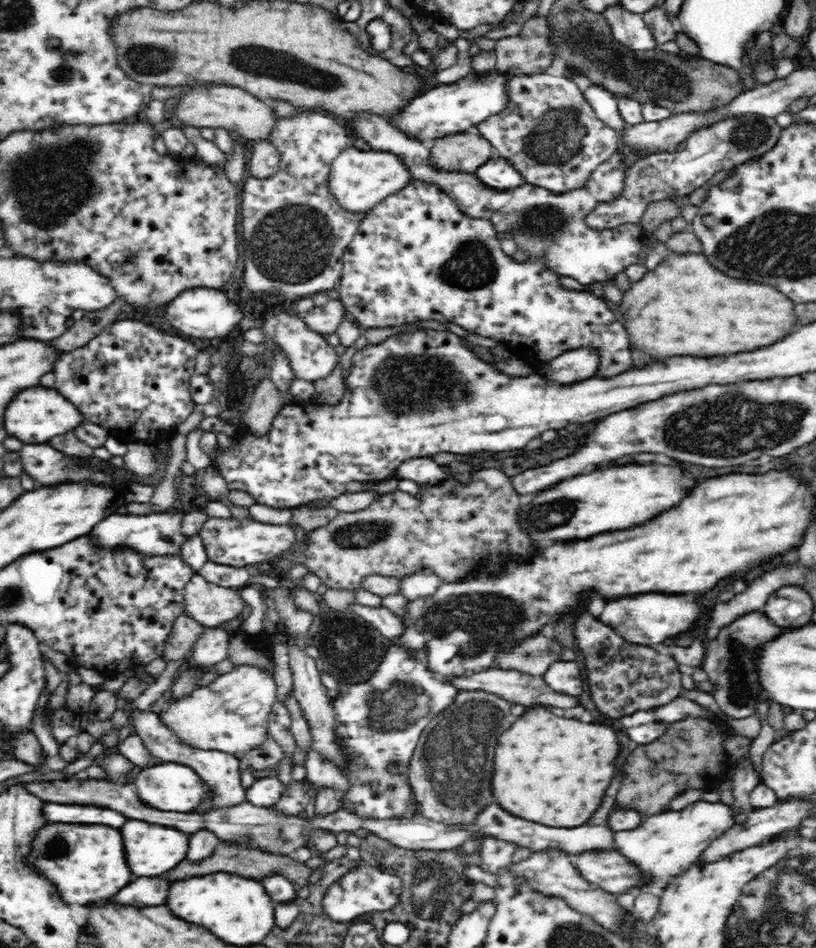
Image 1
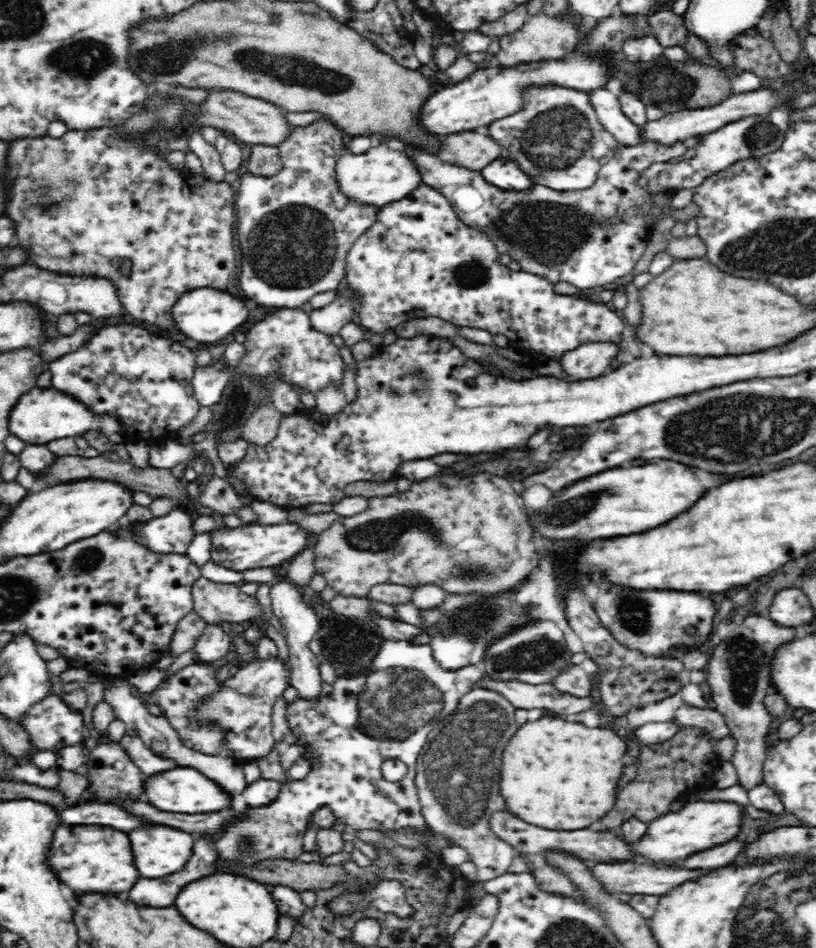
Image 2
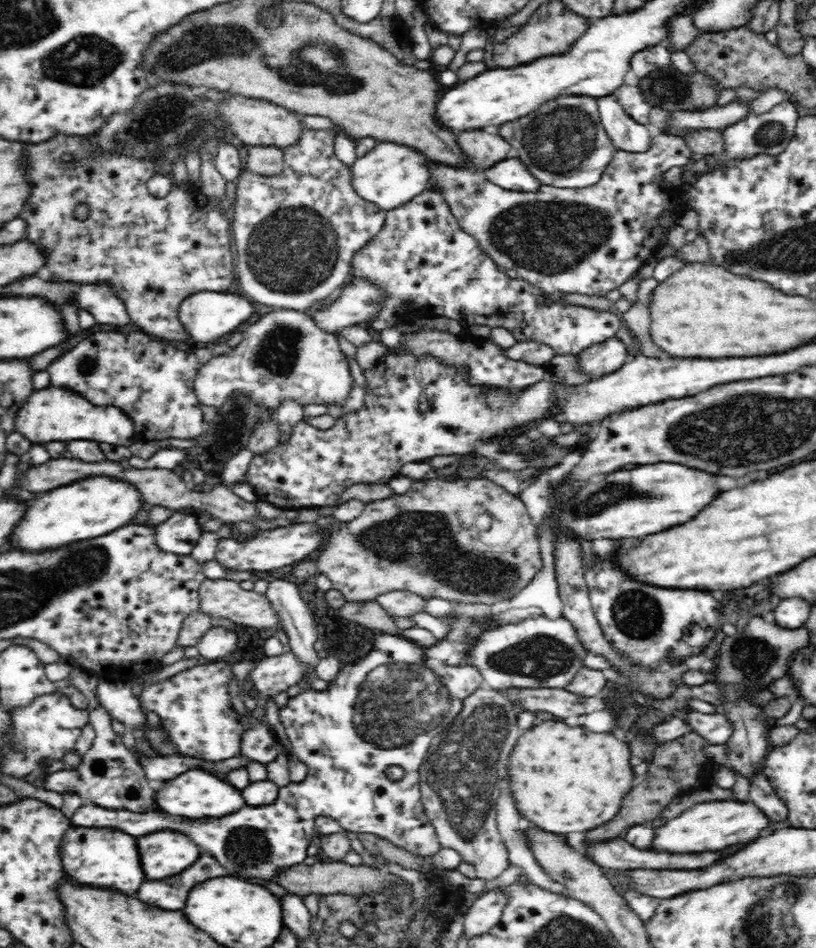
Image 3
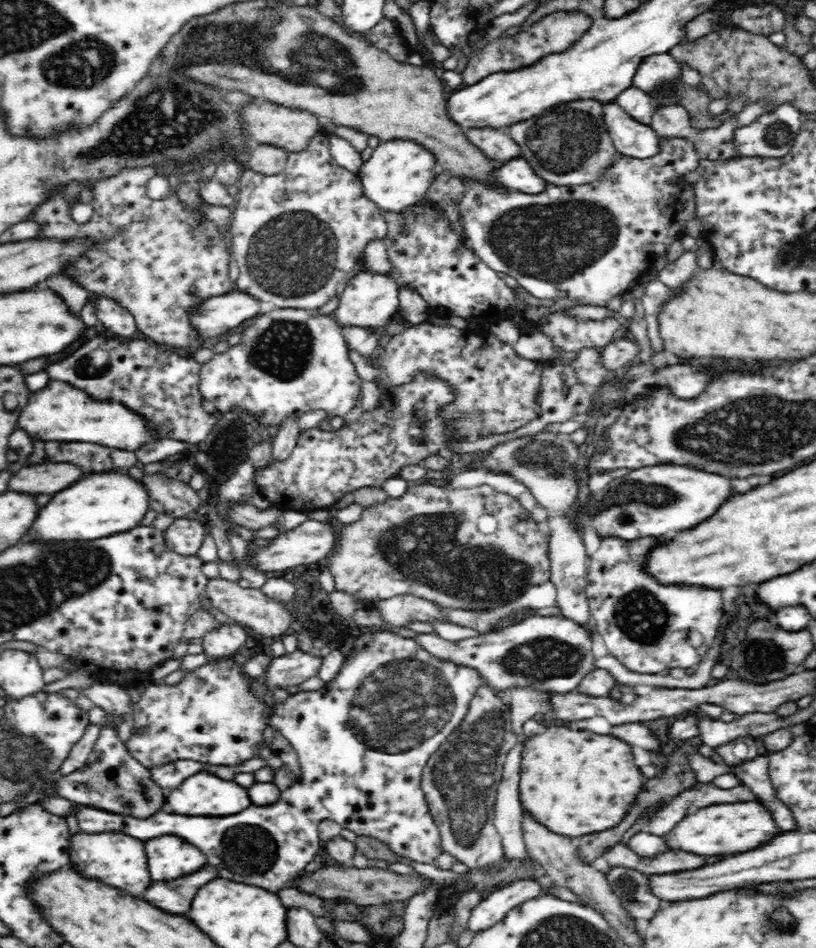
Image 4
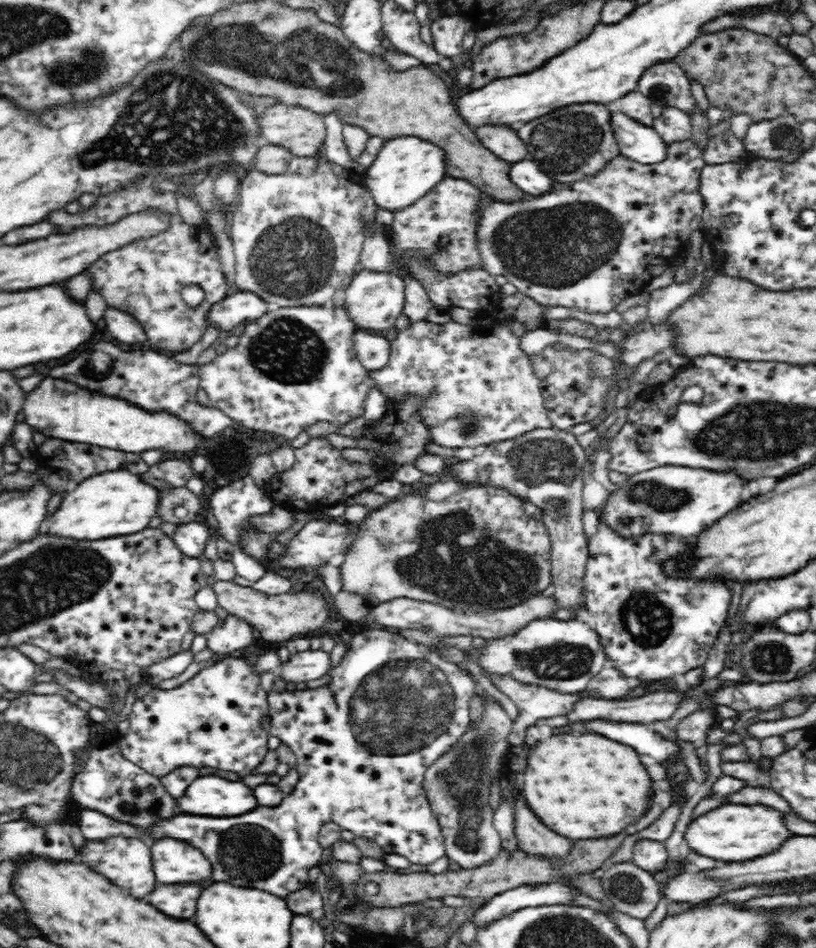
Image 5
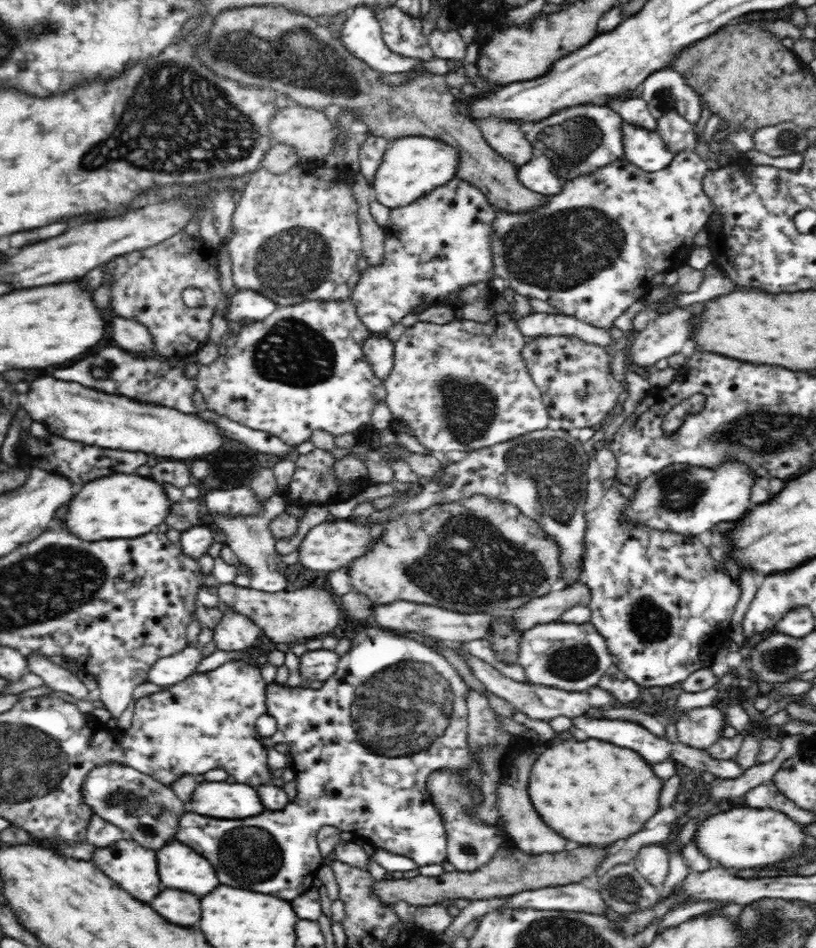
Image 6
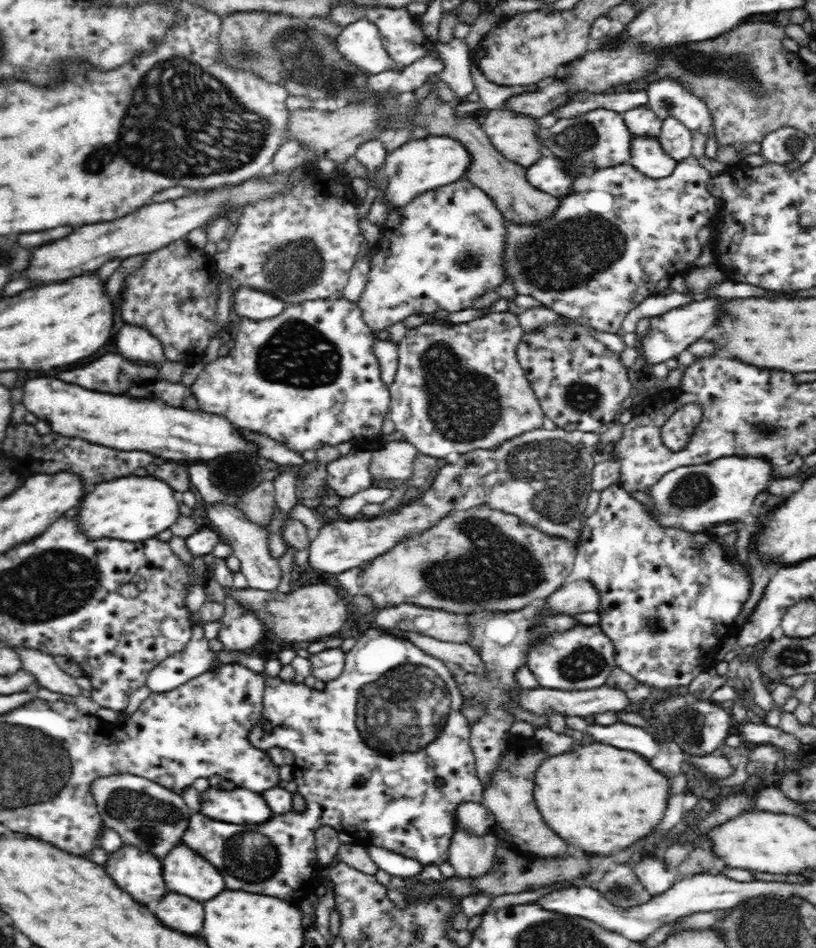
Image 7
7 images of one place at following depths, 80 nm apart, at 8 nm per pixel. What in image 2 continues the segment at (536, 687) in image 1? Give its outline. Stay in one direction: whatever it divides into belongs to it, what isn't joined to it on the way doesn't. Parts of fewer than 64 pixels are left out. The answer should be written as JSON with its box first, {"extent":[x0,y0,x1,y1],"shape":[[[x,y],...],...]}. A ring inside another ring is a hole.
{"extent":[478,677,594,714],"shape":[[[484,677],[478,687],[499,692],[518,708],[534,710],[534,708],[546,708],[558,714],[576,714],[594,708],[593,699],[577,697],[567,692],[560,692],[553,684],[525,684],[524,682],[493,682]]]}

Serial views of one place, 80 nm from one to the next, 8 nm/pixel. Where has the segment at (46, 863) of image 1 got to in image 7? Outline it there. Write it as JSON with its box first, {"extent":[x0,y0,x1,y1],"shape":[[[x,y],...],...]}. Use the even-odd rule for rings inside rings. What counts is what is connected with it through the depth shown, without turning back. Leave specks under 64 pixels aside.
{"extent":[106,844,166,902],"shape":[[[124,844],[117,852],[108,854],[107,864],[106,872],[110,874],[110,878],[114,878],[114,882],[136,902],[158,902],[166,894],[162,861],[152,856],[152,853]]]}

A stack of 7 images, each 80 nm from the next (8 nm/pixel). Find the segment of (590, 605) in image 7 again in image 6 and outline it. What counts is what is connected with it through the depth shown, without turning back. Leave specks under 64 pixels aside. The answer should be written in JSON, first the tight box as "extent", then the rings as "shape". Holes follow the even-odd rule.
{"extent":[511,581,592,631],"shape":[[[575,581],[573,584],[568,584],[564,590],[550,592],[549,594],[546,594],[546,596],[542,596],[542,598],[534,598],[534,600],[530,600],[526,606],[514,610],[514,614],[512,614],[511,618],[513,618],[515,627],[518,630],[527,631],[537,624],[546,624],[560,620],[562,614],[566,613],[573,607],[580,605],[583,601],[589,601],[587,605],[588,607],[590,602],[592,602],[592,593],[590,593],[590,589],[582,581]]]}

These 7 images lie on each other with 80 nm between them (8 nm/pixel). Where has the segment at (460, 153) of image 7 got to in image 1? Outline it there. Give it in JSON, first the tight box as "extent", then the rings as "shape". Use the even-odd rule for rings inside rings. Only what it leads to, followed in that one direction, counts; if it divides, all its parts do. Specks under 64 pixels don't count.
{"extent":[329,146,412,212],"shape":[[[351,146],[343,150],[331,164],[329,185],[342,208],[350,212],[367,212],[388,196],[406,188],[407,182],[412,179],[408,167],[397,154],[387,150],[357,150]]]}

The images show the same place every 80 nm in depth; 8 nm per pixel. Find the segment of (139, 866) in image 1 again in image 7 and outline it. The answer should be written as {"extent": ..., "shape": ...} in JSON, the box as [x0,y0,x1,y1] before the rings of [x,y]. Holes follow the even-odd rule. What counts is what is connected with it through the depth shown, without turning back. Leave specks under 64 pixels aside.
{"extent":[161,844,226,902],"shape":[[[186,844],[175,845],[174,850],[161,861],[166,888],[172,892],[206,902],[218,896],[222,888],[226,889],[220,872]]]}

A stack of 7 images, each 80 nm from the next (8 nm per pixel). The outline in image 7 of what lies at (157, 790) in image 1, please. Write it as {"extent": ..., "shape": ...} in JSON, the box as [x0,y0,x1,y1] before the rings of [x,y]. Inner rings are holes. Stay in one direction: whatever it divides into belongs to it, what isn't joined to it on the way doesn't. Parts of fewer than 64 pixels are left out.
{"extent":[201,787,274,825],"shape":[[[235,787],[233,790],[226,791],[215,788],[209,788],[201,794],[202,815],[218,821],[233,822],[234,824],[255,824],[259,825],[270,820],[274,816],[272,809],[268,806],[266,800],[261,794],[250,791],[247,788]]]}

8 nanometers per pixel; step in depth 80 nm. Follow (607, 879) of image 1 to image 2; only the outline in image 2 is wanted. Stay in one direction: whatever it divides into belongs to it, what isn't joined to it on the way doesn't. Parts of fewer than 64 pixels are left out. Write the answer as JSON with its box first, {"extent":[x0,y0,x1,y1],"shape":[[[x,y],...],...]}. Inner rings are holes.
{"extent":[587,861,711,897],"shape":[[[587,861],[587,866],[590,866],[590,871],[593,872],[595,879],[601,882],[602,887],[606,891],[614,894],[620,892],[626,892],[626,894],[641,894],[641,895],[654,895],[661,897],[667,895],[678,884],[685,883],[686,880],[696,880],[698,876],[706,875],[706,872],[710,872],[711,869],[684,869],[674,867],[657,868],[653,865],[642,864],[636,862],[623,863],[596,863]]]}

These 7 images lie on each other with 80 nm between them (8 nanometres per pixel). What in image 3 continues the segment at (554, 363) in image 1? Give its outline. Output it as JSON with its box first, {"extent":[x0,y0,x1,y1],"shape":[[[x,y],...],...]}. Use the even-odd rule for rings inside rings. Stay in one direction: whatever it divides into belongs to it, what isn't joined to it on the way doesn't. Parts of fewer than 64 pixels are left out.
{"extent":[578,337,631,378],"shape":[[[616,337],[593,344],[578,354],[581,368],[594,378],[617,371],[631,357],[628,346]]]}

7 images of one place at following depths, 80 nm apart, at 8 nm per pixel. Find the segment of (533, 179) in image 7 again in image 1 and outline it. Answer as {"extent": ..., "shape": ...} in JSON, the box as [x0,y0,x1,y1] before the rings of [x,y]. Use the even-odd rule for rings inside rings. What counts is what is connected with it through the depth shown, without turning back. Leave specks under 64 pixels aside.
{"extent":[474,157,527,191],"shape":[[[497,157],[487,160],[480,168],[475,169],[474,173],[484,186],[497,191],[510,191],[527,183],[508,160]]]}

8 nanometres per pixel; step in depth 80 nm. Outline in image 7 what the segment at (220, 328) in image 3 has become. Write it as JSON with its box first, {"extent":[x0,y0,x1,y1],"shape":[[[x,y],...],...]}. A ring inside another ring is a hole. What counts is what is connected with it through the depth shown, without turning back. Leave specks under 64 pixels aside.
{"extent":[232,286,288,322],"shape":[[[242,286],[234,292],[232,303],[234,312],[240,318],[250,319],[252,322],[278,316],[288,306],[288,303],[268,292]]]}

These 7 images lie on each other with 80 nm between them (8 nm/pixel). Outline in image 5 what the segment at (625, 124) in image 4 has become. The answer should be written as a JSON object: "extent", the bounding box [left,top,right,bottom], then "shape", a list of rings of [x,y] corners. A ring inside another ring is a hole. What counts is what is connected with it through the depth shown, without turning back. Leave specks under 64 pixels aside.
{"extent":[612,111,667,165],"shape":[[[620,111],[612,113],[612,125],[620,152],[626,158],[643,165],[667,159],[667,144],[653,128],[631,120]]]}

